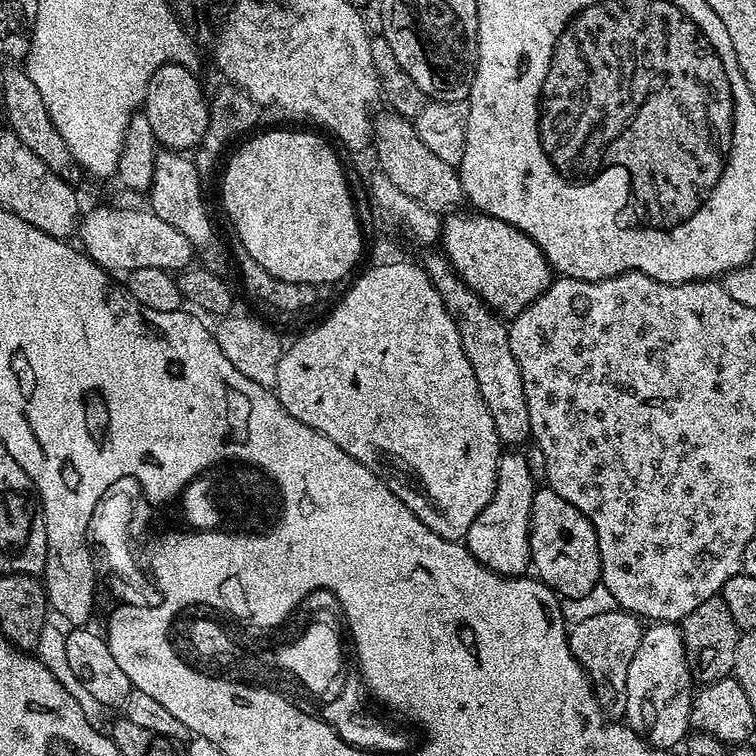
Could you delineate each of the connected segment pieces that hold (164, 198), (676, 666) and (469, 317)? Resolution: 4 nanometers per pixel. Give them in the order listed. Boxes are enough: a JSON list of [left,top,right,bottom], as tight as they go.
[[146,151,230,277],[623,622,694,749],[426,254,532,446]]

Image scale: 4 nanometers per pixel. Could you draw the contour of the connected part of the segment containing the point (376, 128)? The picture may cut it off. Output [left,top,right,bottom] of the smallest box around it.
[370,110,465,214]

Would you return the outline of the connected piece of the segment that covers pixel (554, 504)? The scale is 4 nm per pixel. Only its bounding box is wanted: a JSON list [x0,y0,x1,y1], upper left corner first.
[534,486,600,598]

